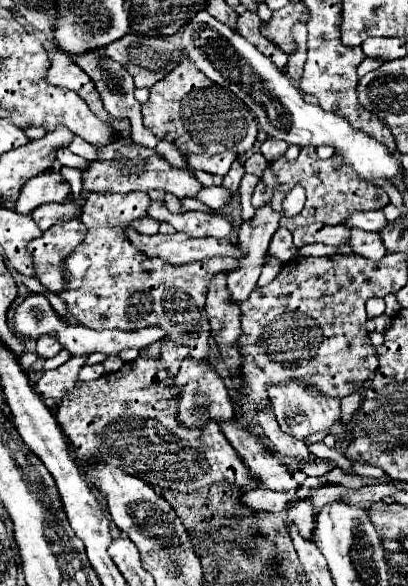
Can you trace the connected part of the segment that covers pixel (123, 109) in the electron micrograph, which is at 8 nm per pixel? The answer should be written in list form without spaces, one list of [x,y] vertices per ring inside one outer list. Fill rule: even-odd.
[[[94,48],[94,50],[88,50],[84,54],[74,54],[72,60],[90,76],[90,80],[96,84],[96,90],[100,92],[102,96],[102,102],[104,102],[104,108],[110,112],[110,116],[114,118],[128,118],[130,124],[132,124],[132,138],[136,142],[140,142],[142,146],[148,146],[152,150],[156,150],[160,156],[164,156],[168,162],[172,162],[174,166],[184,166],[188,168],[186,160],[180,158],[180,152],[176,150],[176,146],[168,146],[168,142],[160,142],[158,138],[154,138],[154,134],[148,134],[148,130],[142,126],[142,114],[140,114],[140,102],[136,102],[134,98],[134,82],[132,82],[132,76],[116,62],[112,60],[108,54],[106,54],[106,48]]]

